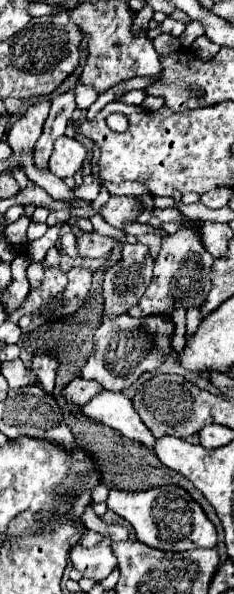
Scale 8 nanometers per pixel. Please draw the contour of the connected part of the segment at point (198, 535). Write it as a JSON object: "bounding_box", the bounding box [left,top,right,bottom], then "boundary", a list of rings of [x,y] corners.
{"bounding_box":[107,486,217,552],"boundary":[[[159,486],[143,492],[109,490],[107,508],[135,528],[139,542],[159,550],[183,552],[191,548],[213,548],[217,544],[215,526],[209,522],[201,506],[177,486]]]}

